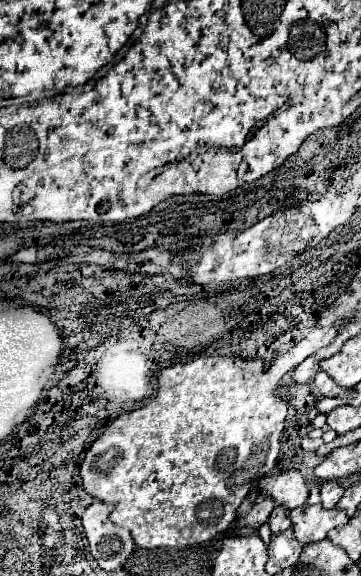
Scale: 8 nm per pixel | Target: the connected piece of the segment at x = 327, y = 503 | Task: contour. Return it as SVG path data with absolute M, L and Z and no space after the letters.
M323 483L321 485L321 505L323 507L335 507L337 501L341 499L343 495L343 487L337 485L337 483Z

